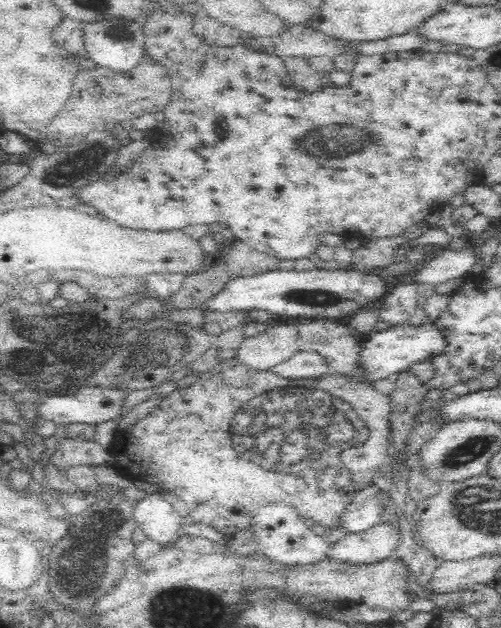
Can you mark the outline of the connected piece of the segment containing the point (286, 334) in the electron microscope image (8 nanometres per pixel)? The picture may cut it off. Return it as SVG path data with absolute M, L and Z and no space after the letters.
M269 325L267 332L245 338L237 346L237 361L254 371L269 371L297 351L295 325Z

